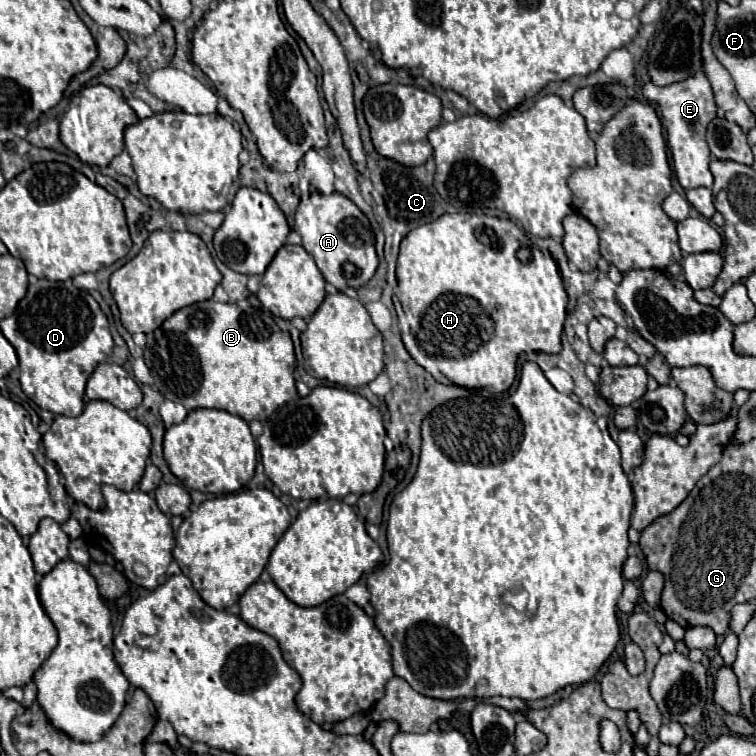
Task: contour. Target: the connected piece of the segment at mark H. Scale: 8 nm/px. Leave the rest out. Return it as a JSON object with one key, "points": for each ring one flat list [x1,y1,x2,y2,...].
{"points":[[460,212,460,214,444,214,416,230,410,230,408,236,400,244,396,278,398,284,394,291,393,304,398,324,400,324,400,332,402,332,402,342,404,342,406,350,410,352,410,356,442,384,456,384,456,386,464,386,464,388,492,386,502,392,512,386,512,382,516,378,516,358,522,352,540,350,546,354,558,354,562,350,560,334,562,334,564,318,567,316,568,296,564,290,564,282,558,272,558,266,550,256,544,256,542,250,536,244,532,244,530,238,510,220,502,220,502,218,494,218,494,216,486,216,486,214,478,216,478,214]]}

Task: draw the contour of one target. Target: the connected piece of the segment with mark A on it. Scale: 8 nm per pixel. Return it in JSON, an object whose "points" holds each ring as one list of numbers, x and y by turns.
{"points":[[312,190,300,200,294,218,294,230,302,236,304,250,314,258,326,282,330,282,342,292,346,288,360,288,374,276,378,268,378,256,374,250,370,222,360,212,360,208,344,194,332,192,330,196,324,196]]}

